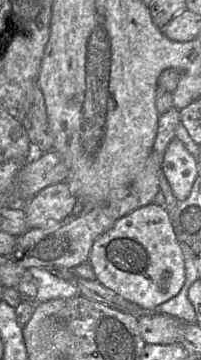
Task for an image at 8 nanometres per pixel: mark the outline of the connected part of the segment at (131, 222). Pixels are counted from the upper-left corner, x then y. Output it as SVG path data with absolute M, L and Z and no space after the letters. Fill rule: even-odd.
M155 203L121 217L97 238L89 263L101 284L147 311L175 297L185 283L184 257L170 215Z

